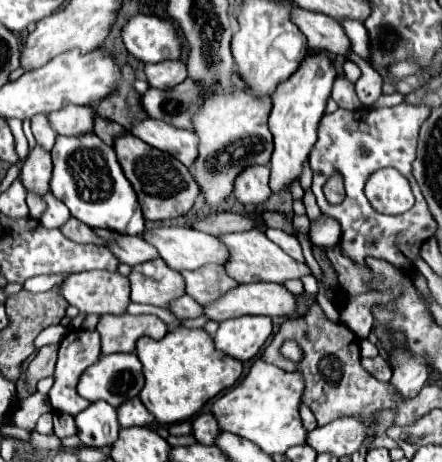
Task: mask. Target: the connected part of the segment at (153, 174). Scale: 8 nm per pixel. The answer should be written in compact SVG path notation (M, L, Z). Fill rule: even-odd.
M130 132L116 138L114 150L116 150L118 162L128 178L128 182L132 184L132 188L138 196L138 202L142 206L146 220L152 220L152 222L172 220L172 218L184 216L194 206L194 200L200 194L200 190L198 190L198 184L194 182L190 170L182 162L178 162L176 158L172 158L170 154L166 154L158 148L148 146L146 142L132 136Z

